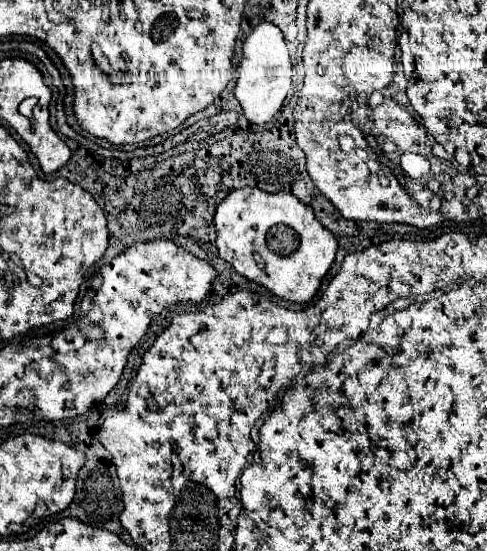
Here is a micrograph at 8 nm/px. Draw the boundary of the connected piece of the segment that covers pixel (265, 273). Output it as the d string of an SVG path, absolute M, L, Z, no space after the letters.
M255 188L235 190L217 206L213 224L217 230L215 244L217 244L219 256L225 262L229 262L237 274L271 290L275 296L287 302L311 302L321 288L323 276L329 272L329 268L335 262L337 238L325 226L321 226L311 206L299 202L293 194L287 194L287 192L269 194Z

